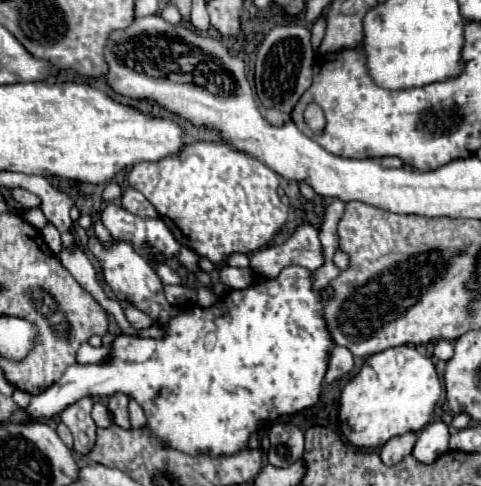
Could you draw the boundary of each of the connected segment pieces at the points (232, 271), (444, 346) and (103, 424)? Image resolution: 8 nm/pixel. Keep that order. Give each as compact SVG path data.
M223 267L221 269L221 281L229 289L247 289L253 285L253 271L251 269L237 269L237 267Z
M439 341L437 345L435 345L435 357L437 359L443 359L443 361L449 361L451 357L453 357L453 345L449 343L449 341Z
M95 403L93 411L91 411L91 417L93 417L95 425L97 425L97 427L101 427L101 429L107 429L107 427L111 427L111 425L113 425L111 413L107 411L107 407L105 407L103 403Z

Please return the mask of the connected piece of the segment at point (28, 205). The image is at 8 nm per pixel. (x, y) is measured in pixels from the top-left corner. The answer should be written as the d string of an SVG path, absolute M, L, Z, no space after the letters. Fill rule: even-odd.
M13 189L11 197L23 207L23 209L33 209L33 207L41 207L41 199L25 189Z

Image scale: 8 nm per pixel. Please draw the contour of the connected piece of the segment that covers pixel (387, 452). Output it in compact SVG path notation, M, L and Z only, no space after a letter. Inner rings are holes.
M405 433L405 435L399 435L399 437L389 439L389 441L379 449L381 461L383 461L387 467L399 463L405 455L411 455L415 441L417 441L417 435L415 435L415 433Z

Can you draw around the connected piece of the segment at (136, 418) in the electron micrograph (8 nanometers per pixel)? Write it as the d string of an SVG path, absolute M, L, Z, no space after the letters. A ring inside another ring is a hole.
M135 399L129 401L129 415L131 415L133 429L139 429L139 427L145 425L145 411L143 411L143 407Z

